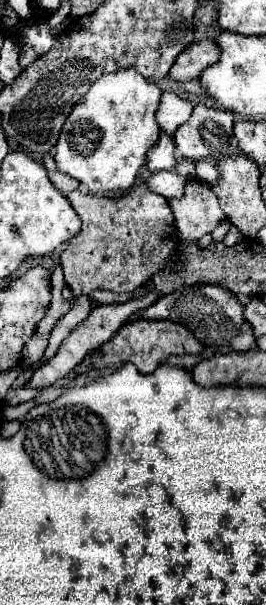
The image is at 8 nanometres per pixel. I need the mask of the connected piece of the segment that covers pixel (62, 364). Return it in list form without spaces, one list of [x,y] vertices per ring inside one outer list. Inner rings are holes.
[[[153,289],[153,291],[149,291],[147,295],[135,297],[135,299],[127,301],[127,303],[119,303],[119,305],[97,305],[97,307],[93,307],[93,311],[89,313],[89,317],[87,317],[83,323],[79,323],[79,325],[69,333],[69,337],[61,343],[57,355],[55,355],[49,363],[45,363],[37,373],[33,373],[29,385],[37,387],[37,389],[43,389],[43,387],[53,385],[55,381],[63,379],[67,373],[71,373],[71,371],[83,361],[83,357],[85,357],[89,351],[97,349],[99,345],[103,345],[105,341],[109,341],[109,339],[117,333],[117,329],[129,319],[129,315],[139,313],[141,309],[153,305],[157,299],[159,299],[159,293]]]

